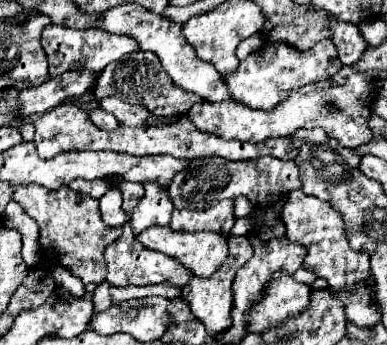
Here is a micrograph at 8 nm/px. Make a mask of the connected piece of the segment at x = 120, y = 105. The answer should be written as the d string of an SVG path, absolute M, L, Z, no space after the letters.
M102 99L100 101L100 107L108 113L112 113L120 125L128 125L128 127L134 127L138 123L144 123L150 113L146 111L146 107L142 105L130 105L130 103L124 103L122 99Z

